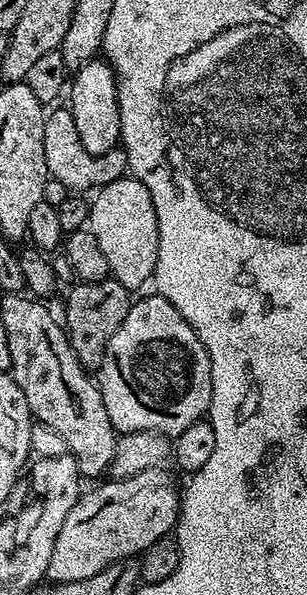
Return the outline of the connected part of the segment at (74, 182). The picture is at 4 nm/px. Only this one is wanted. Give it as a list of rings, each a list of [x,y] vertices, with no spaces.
[[[52,108],[45,116],[45,167],[48,178],[63,183],[68,191],[95,191],[128,172],[127,153],[122,147],[110,149],[105,155],[89,155],[81,138],[77,136],[77,127],[73,123],[70,108],[59,108]]]

